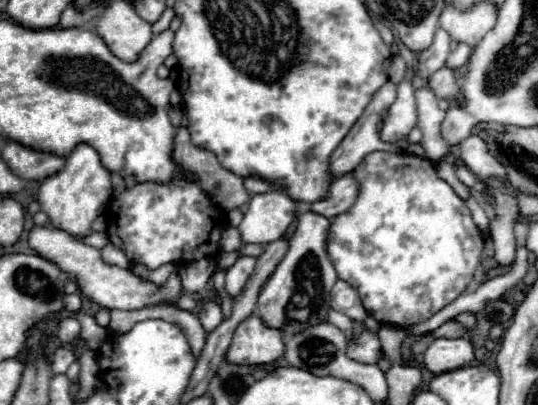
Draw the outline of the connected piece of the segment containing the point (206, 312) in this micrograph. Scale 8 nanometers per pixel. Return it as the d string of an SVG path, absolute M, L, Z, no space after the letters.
M211 300L203 304L203 308L201 308L201 312L197 316L199 316L199 322L205 328L205 332L213 332L221 324L221 320L223 320L219 304L211 302Z

